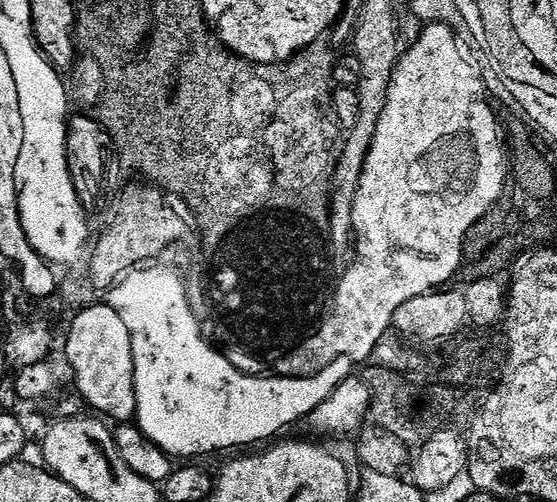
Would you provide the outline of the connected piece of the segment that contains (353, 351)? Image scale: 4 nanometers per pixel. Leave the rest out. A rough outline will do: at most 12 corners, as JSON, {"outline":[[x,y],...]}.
{"outline":[[403,49],[354,198],[354,258],[275,375],[368,362],[501,191],[480,68]]}

